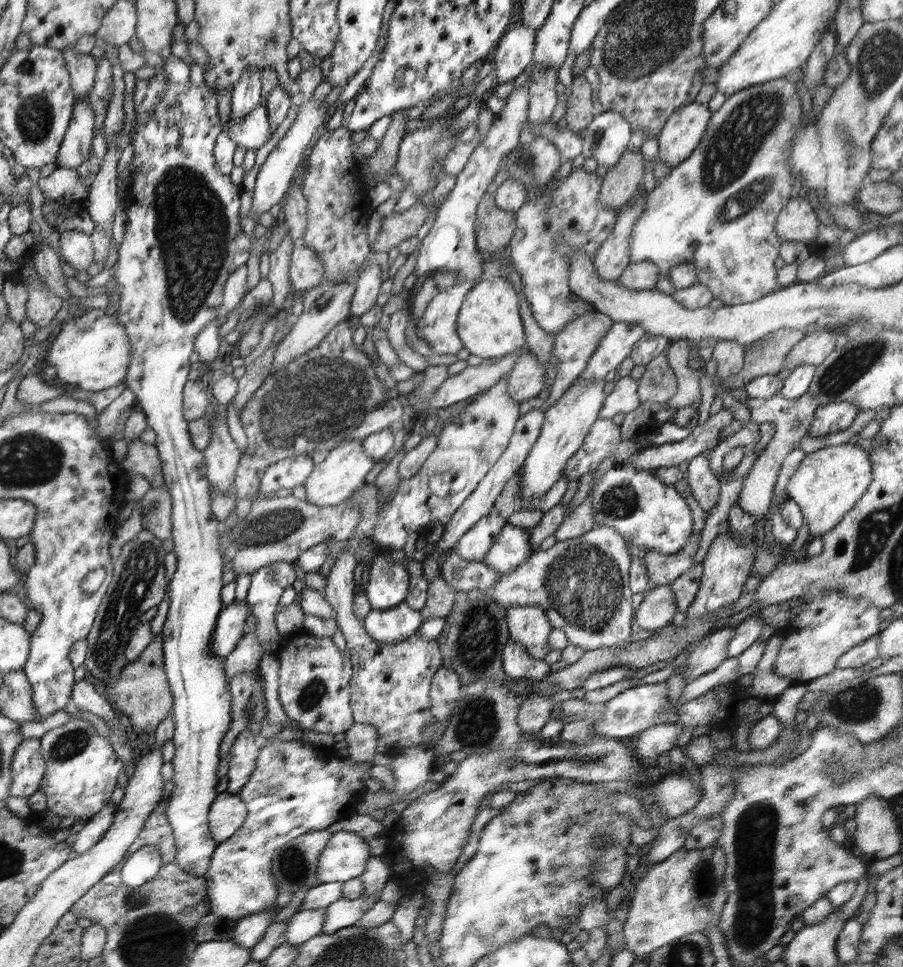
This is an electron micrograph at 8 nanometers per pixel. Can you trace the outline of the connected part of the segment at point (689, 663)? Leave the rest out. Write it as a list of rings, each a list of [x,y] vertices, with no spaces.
[[[725,626],[710,636],[699,639],[685,662],[687,683],[703,674],[708,674],[721,665],[728,656],[730,641],[734,638],[735,628]]]

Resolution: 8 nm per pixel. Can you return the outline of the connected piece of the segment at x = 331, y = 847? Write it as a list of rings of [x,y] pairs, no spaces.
[[[344,830],[330,837],[316,866],[321,883],[343,882],[360,877],[372,856],[362,836]]]

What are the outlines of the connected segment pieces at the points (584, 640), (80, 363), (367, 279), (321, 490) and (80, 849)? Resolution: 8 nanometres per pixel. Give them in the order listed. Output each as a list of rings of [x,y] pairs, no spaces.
[[[600,525],[582,536],[557,542],[547,550],[534,551],[514,572],[501,575],[496,585],[483,593],[506,608],[526,605],[542,607],[551,625],[564,632],[565,642],[575,644],[585,651],[624,644],[638,638],[632,632],[631,623],[634,602],[629,586],[632,562],[632,555],[628,553],[629,543],[614,527]]]
[[[88,310],[84,315],[62,324],[51,338],[48,363],[56,369],[57,383],[89,392],[106,391],[125,383],[133,352],[124,326],[108,310]]]
[[[372,264],[354,280],[356,282],[354,297],[350,301],[350,312],[353,318],[360,318],[361,315],[367,313],[377,305],[380,285],[382,284],[380,276],[380,265]]]
[[[349,440],[331,449],[328,457],[313,468],[303,484],[306,488],[306,501],[319,507],[336,506],[353,495],[365,483],[368,472],[376,461],[366,456],[362,441]]]
[[[108,804],[101,812],[88,820],[86,826],[75,836],[73,856],[90,851],[105,836],[105,833],[113,826],[117,810],[118,806]]]

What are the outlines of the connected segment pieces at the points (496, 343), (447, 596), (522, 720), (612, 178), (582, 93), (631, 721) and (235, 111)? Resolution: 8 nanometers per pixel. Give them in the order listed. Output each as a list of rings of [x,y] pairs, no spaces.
[[[493,276],[476,282],[467,292],[457,315],[457,334],[464,349],[470,355],[489,360],[510,355],[526,346],[519,305],[518,292],[506,277]]]
[[[439,576],[430,582],[427,590],[427,601],[419,608],[426,619],[445,619],[454,608],[457,592],[446,580]]]
[[[528,694],[521,702],[518,716],[516,717],[522,732],[538,732],[552,716],[554,700],[552,696],[541,694]]]
[[[626,149],[620,160],[613,167],[609,167],[603,177],[599,203],[616,210],[628,203],[642,184],[642,176],[645,174],[644,162],[641,149]]]
[[[583,74],[573,77],[572,94],[567,102],[565,118],[567,127],[575,133],[584,130],[595,117],[594,102],[596,101],[592,86]]]
[[[666,682],[628,688],[605,703],[601,719],[593,724],[594,733],[621,740],[639,735],[655,724],[663,714],[663,708],[669,703],[669,699]]]
[[[248,69],[242,73],[242,76],[235,82],[231,88],[231,116],[237,121],[248,116],[262,102],[260,95],[262,78],[260,69]]]

